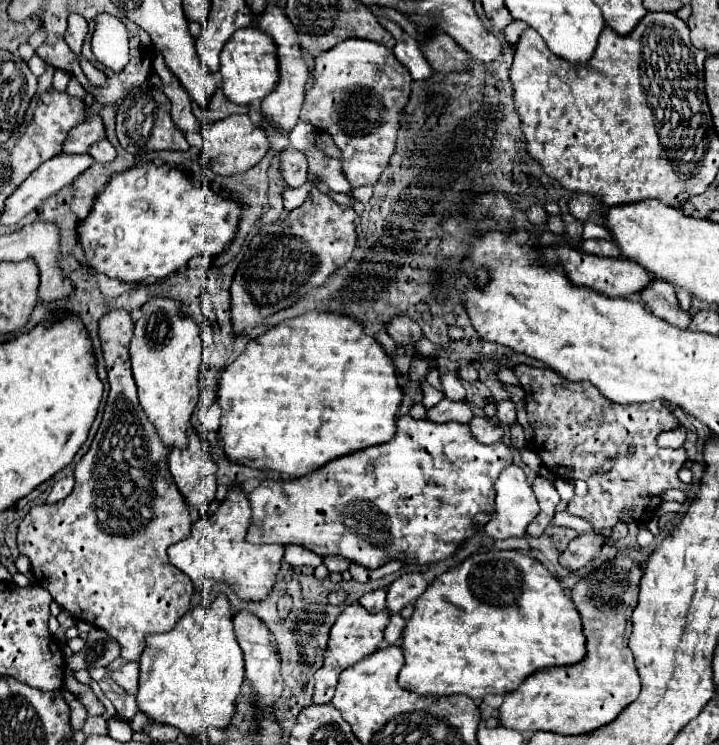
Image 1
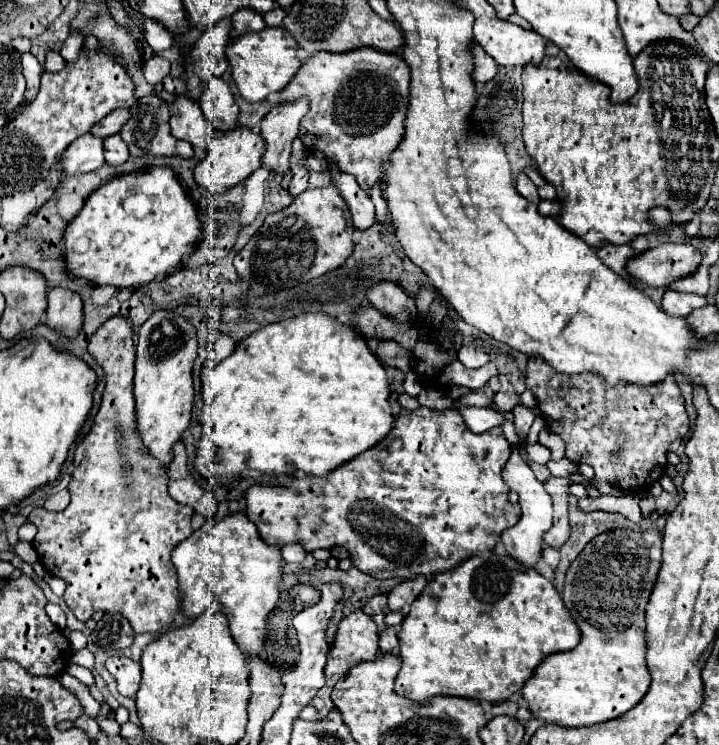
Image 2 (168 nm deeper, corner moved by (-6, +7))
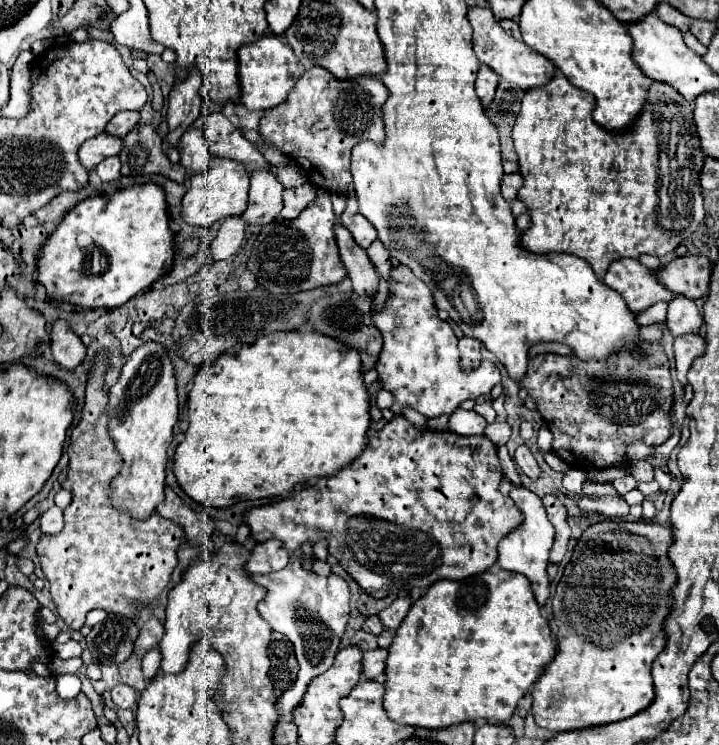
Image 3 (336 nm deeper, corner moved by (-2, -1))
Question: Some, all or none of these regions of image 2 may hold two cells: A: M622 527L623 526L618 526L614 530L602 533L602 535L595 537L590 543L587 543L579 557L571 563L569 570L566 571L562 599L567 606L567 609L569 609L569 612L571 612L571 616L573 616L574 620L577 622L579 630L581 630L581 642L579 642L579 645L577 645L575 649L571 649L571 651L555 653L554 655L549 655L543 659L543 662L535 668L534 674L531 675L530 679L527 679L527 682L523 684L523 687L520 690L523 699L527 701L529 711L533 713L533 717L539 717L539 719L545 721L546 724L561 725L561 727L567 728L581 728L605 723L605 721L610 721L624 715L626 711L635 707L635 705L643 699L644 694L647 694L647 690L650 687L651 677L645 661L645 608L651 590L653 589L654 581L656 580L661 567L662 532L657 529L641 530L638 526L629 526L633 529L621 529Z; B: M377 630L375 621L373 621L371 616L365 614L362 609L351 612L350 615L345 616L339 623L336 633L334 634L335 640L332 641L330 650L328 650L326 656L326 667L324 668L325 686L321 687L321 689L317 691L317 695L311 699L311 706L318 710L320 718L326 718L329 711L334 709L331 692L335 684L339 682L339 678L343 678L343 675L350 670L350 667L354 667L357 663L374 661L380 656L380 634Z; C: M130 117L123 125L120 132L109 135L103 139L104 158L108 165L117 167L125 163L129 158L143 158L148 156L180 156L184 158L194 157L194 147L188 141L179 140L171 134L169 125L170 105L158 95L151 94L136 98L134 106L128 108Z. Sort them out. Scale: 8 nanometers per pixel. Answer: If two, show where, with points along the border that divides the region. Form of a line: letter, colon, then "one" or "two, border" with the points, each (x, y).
A: one
B: one
C: two, border (117, 134), (126, 144), (130, 157)

